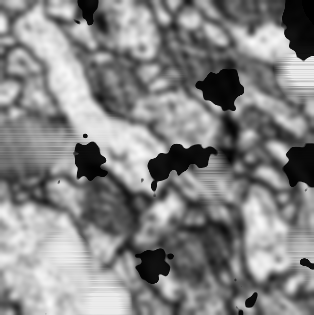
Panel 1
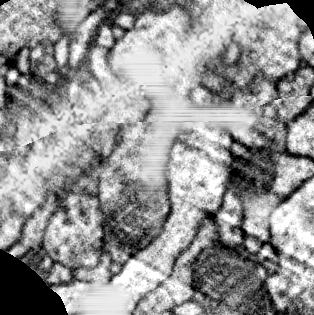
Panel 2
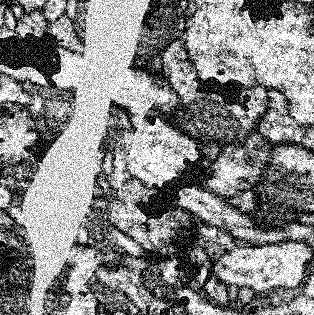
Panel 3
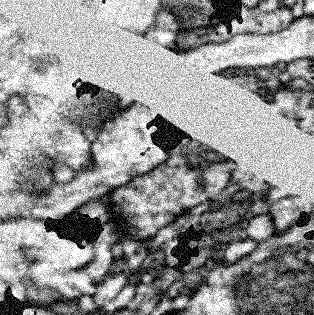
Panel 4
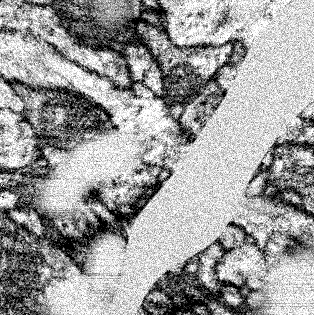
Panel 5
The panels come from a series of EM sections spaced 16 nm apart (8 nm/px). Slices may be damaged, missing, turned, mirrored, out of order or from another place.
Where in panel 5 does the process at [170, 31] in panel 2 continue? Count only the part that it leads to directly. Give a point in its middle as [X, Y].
[270, 272]

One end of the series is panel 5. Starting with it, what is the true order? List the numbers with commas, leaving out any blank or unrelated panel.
5, 2, 4, 3, 1

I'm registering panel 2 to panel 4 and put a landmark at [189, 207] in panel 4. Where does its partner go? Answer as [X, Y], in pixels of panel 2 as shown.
[115, 144]

